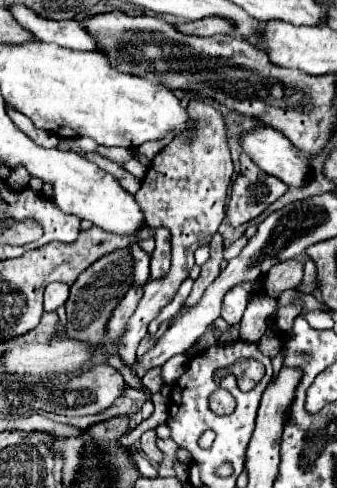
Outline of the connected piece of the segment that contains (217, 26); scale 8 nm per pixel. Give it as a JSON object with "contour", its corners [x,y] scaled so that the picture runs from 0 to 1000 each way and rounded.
{"contour":[[[611,35],[593,43],[558,43],[558,47],[534,47],[516,51],[522,64],[546,68],[546,72],[593,72],[593,76],[629,76],[641,68],[671,68],[671,72],[700,72],[694,55],[682,43],[659,39],[659,35]]]}

